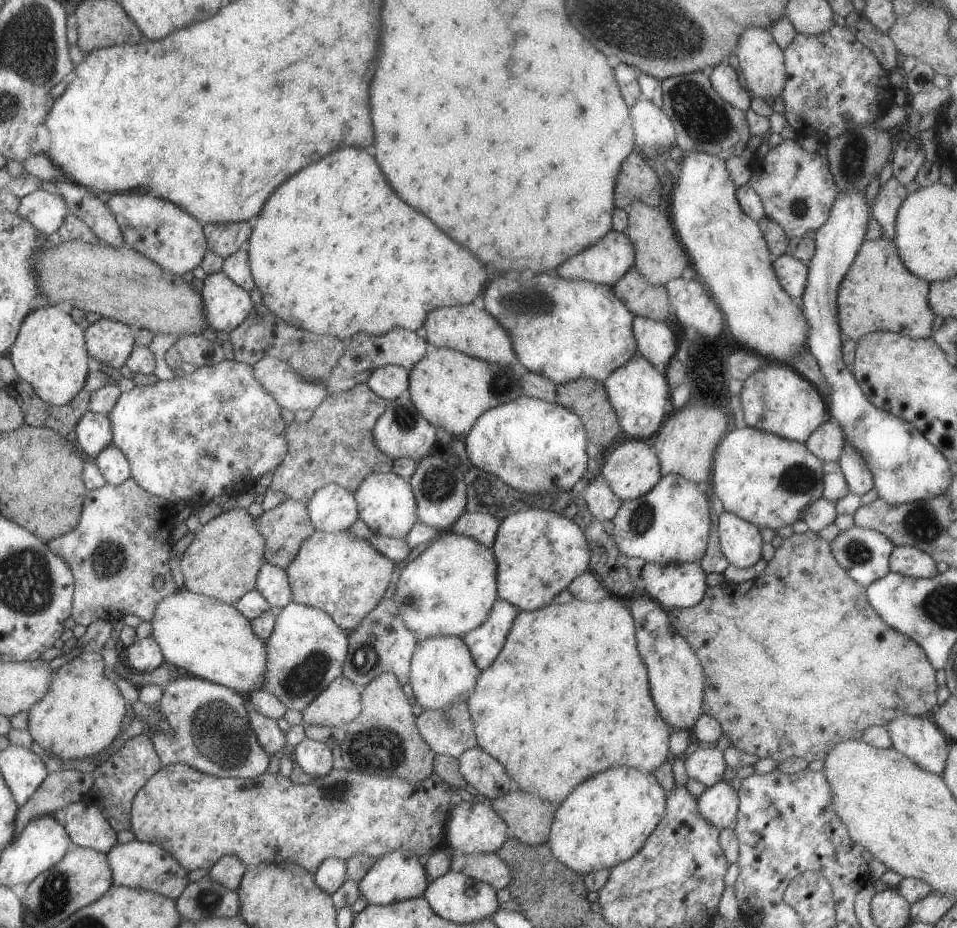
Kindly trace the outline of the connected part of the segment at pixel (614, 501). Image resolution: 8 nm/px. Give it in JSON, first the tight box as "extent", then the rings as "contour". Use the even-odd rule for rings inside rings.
{"extent":[583,472,623,523],"contour":[[[601,472],[588,484],[583,496],[590,512],[601,523],[604,520],[613,520],[623,503],[623,500],[614,494],[606,477]]]}

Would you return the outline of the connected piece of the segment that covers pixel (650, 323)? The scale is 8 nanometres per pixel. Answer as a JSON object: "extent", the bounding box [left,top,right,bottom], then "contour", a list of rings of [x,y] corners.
{"extent":[633,317,678,366],"contour":[[[646,317],[633,320],[638,354],[642,355],[652,366],[668,366],[678,350],[678,337],[673,325],[664,321],[655,321]]]}

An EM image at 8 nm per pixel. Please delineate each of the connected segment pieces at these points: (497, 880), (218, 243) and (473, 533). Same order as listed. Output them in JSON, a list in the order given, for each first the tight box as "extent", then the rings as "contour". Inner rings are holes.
[{"extent":[450,853,512,891],"contour":[[[456,853],[451,858],[450,868],[488,883],[495,891],[511,883],[512,870],[496,853]]]},{"extent":[203,221,252,259],"contour":[[[248,221],[203,224],[208,248],[223,259],[248,245],[252,229]]]},{"extent":[450,510,500,549],"contour":[[[466,510],[450,530],[457,535],[473,538],[476,542],[491,549],[494,546],[500,520],[490,513],[471,513]]]}]

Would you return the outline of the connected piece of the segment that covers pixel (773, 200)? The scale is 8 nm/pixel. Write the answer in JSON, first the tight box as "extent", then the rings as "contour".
{"extent":[748,140,840,238],"contour":[[[783,140],[778,146],[770,148],[760,166],[754,168],[748,184],[758,193],[764,205],[766,214],[773,218],[784,229],[788,238],[800,238],[808,230],[819,229],[828,219],[834,201],[838,198],[840,190],[832,174],[829,160],[818,152],[805,151],[796,140]]]}

